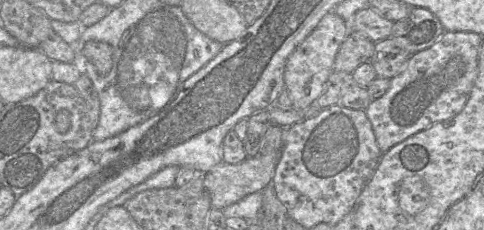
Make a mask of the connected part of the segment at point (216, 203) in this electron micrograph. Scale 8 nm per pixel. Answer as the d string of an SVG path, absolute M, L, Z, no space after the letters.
M278 150L268 155L247 157L245 160L237 164L222 162L214 166L208 172L202 174L204 186L210 195L212 207L223 209L239 201L248 194L261 192L267 186L271 185L280 158L280 152L281 150Z

